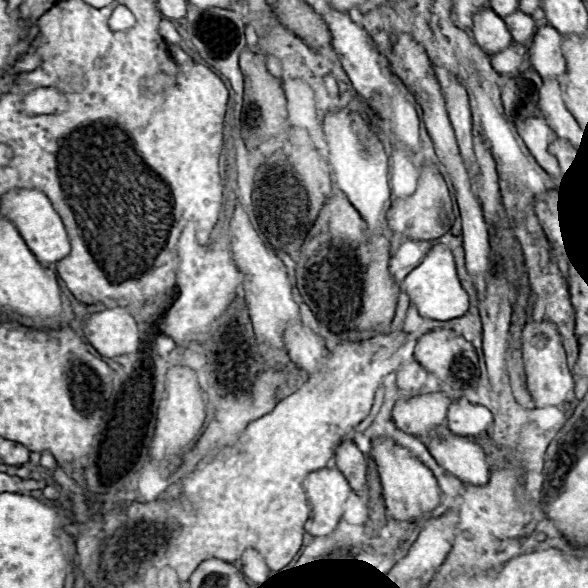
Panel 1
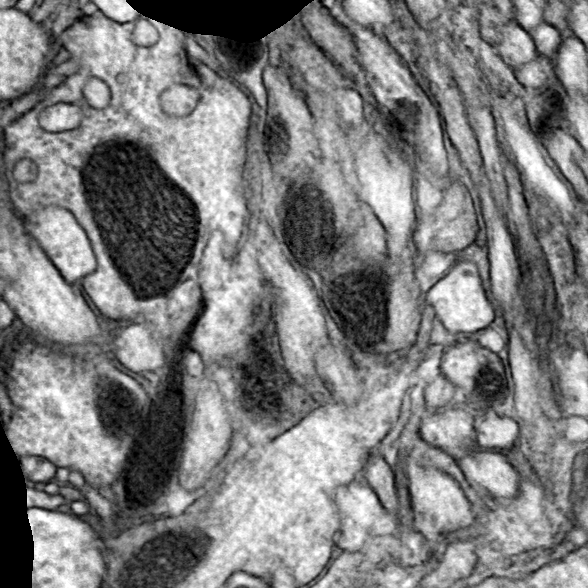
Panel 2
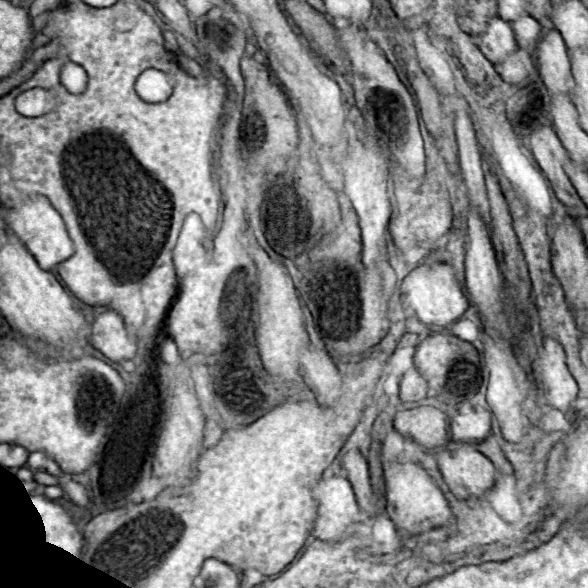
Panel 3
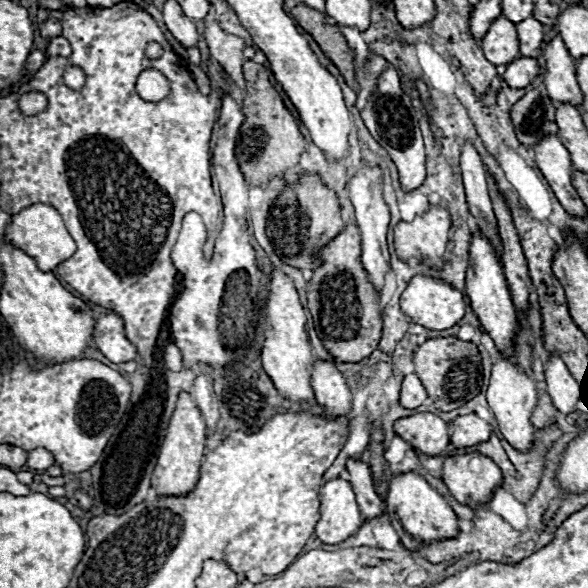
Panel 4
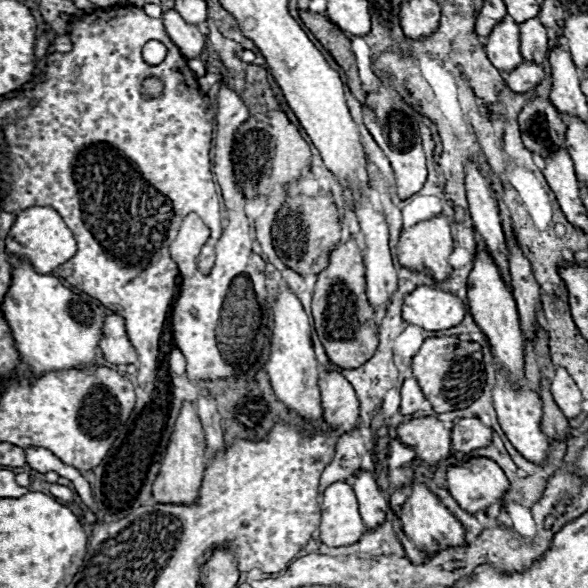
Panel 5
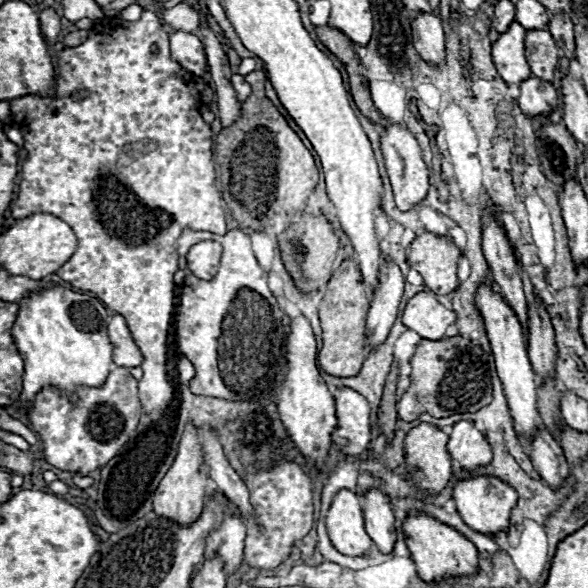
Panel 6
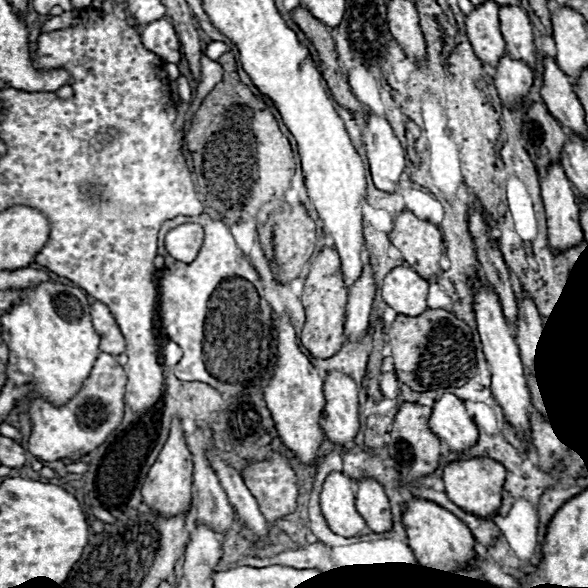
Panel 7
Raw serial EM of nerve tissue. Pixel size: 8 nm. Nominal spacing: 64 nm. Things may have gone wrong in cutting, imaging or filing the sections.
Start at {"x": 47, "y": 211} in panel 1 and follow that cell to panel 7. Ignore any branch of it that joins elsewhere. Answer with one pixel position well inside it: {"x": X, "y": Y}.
{"x": 12, "y": 241}

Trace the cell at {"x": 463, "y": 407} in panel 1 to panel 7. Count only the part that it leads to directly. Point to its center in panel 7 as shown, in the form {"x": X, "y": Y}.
{"x": 450, "y": 422}

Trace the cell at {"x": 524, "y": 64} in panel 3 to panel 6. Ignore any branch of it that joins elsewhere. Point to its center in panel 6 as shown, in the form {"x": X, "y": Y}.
{"x": 538, "y": 99}

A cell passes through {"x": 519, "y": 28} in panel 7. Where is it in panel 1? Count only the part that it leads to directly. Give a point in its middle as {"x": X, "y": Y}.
{"x": 521, "y": 26}

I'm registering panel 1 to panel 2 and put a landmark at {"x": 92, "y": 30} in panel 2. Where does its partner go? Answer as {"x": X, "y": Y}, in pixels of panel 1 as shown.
{"x": 69, "y": 15}

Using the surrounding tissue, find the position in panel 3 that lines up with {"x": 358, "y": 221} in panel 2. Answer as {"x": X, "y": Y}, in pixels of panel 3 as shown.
{"x": 333, "y": 209}

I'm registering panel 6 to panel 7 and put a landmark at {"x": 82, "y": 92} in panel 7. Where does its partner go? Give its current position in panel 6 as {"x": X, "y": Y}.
{"x": 110, "y": 106}

